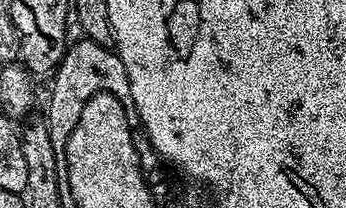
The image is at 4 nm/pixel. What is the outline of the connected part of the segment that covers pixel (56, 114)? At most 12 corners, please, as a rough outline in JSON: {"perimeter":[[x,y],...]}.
{"perimeter":[[87,37],[52,75],[47,118],[78,118],[93,90],[116,90],[132,118],[127,68]]}

